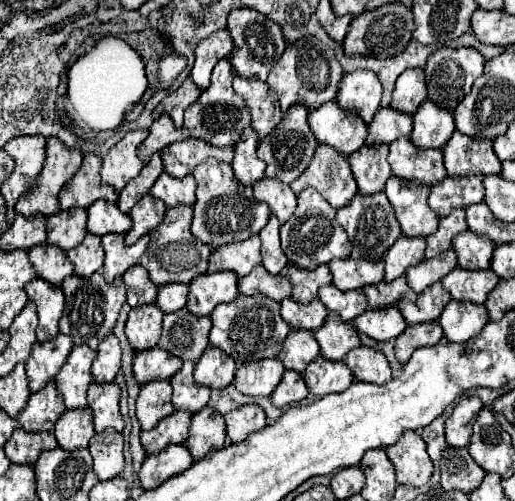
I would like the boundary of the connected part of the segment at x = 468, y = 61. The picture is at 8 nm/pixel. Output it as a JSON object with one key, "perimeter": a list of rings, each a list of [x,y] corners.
{"perimeter":[[[439,48],[427,58],[425,76],[427,76],[427,94],[433,102],[449,112],[471,92],[473,82],[483,74],[485,58],[475,48]]]}

